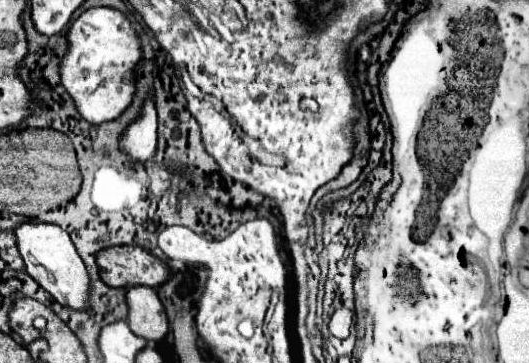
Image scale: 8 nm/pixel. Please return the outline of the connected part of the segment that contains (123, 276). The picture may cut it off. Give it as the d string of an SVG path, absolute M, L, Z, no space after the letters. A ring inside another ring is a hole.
M134 245L108 247L96 253L100 277L108 287L158 287L170 277L170 269L148 251Z

